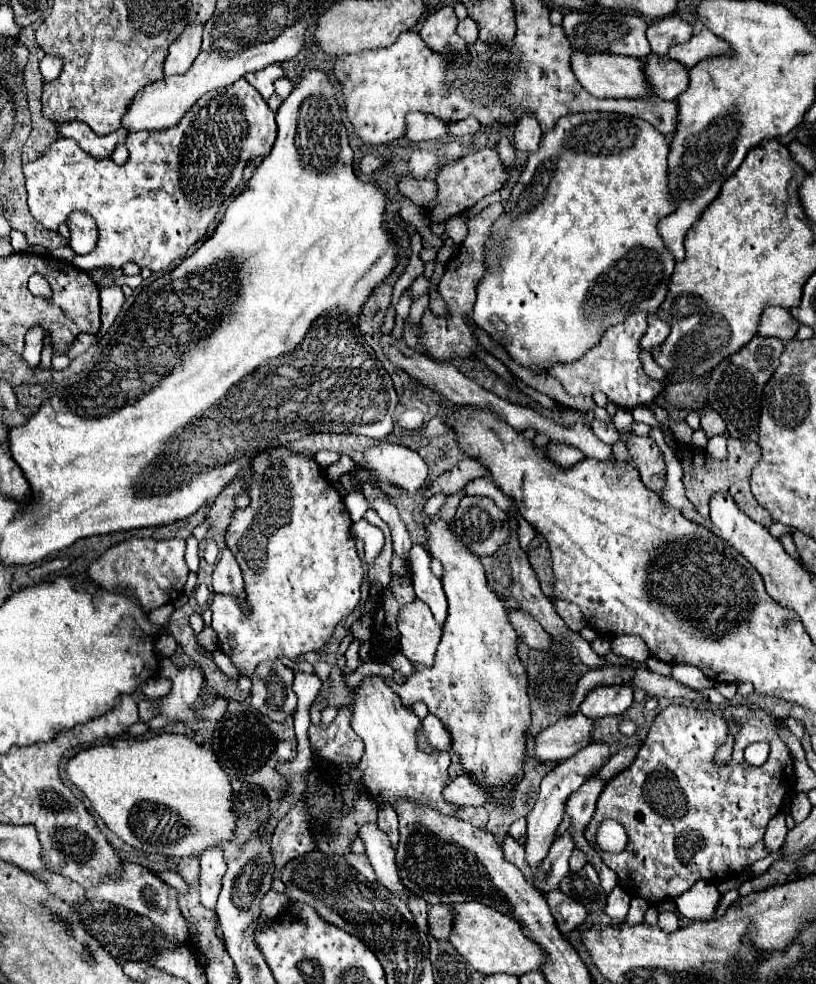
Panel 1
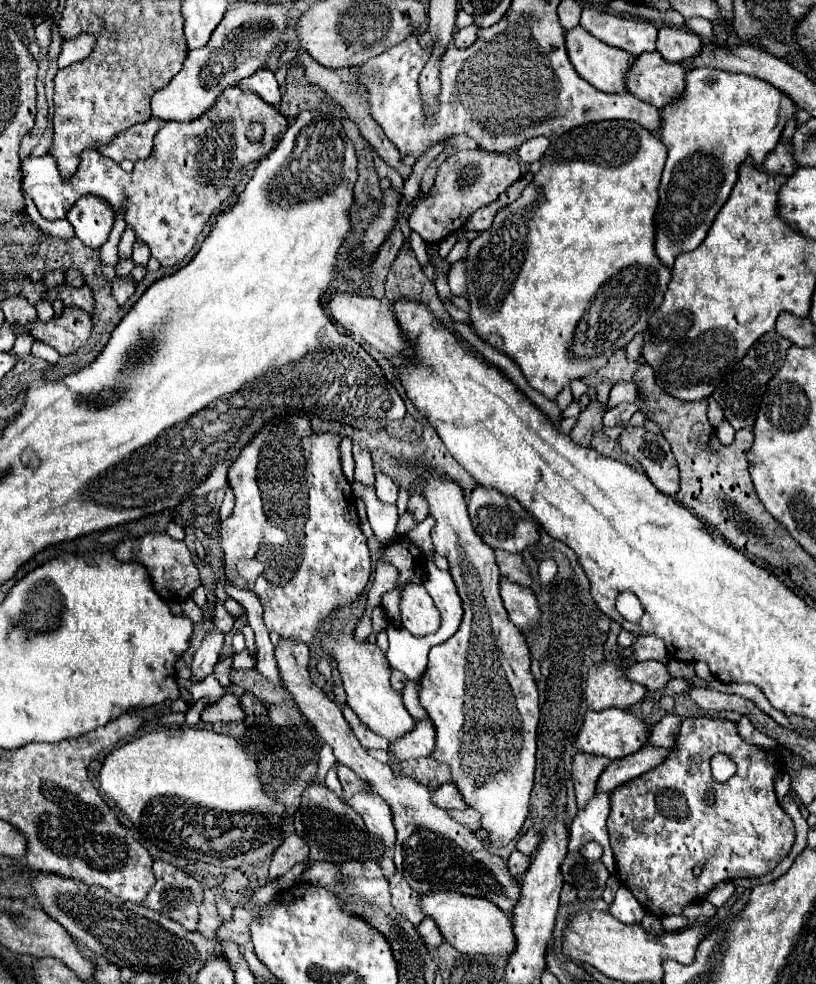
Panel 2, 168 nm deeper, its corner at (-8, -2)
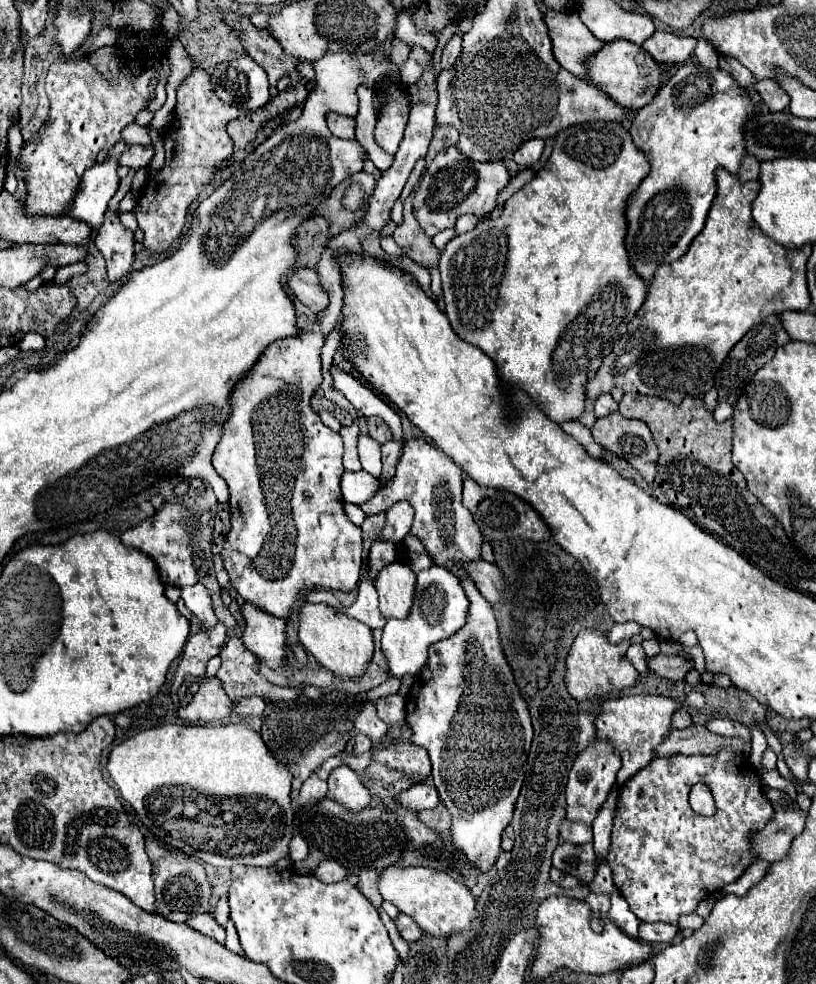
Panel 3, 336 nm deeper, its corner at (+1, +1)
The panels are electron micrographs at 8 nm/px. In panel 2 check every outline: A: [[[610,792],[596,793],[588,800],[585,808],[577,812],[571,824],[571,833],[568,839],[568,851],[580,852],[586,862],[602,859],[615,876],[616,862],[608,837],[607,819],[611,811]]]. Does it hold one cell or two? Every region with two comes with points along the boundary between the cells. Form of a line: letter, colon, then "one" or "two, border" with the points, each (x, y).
A: two, border (579, 850), (585, 842), (596, 841), (603, 848), (602, 858)

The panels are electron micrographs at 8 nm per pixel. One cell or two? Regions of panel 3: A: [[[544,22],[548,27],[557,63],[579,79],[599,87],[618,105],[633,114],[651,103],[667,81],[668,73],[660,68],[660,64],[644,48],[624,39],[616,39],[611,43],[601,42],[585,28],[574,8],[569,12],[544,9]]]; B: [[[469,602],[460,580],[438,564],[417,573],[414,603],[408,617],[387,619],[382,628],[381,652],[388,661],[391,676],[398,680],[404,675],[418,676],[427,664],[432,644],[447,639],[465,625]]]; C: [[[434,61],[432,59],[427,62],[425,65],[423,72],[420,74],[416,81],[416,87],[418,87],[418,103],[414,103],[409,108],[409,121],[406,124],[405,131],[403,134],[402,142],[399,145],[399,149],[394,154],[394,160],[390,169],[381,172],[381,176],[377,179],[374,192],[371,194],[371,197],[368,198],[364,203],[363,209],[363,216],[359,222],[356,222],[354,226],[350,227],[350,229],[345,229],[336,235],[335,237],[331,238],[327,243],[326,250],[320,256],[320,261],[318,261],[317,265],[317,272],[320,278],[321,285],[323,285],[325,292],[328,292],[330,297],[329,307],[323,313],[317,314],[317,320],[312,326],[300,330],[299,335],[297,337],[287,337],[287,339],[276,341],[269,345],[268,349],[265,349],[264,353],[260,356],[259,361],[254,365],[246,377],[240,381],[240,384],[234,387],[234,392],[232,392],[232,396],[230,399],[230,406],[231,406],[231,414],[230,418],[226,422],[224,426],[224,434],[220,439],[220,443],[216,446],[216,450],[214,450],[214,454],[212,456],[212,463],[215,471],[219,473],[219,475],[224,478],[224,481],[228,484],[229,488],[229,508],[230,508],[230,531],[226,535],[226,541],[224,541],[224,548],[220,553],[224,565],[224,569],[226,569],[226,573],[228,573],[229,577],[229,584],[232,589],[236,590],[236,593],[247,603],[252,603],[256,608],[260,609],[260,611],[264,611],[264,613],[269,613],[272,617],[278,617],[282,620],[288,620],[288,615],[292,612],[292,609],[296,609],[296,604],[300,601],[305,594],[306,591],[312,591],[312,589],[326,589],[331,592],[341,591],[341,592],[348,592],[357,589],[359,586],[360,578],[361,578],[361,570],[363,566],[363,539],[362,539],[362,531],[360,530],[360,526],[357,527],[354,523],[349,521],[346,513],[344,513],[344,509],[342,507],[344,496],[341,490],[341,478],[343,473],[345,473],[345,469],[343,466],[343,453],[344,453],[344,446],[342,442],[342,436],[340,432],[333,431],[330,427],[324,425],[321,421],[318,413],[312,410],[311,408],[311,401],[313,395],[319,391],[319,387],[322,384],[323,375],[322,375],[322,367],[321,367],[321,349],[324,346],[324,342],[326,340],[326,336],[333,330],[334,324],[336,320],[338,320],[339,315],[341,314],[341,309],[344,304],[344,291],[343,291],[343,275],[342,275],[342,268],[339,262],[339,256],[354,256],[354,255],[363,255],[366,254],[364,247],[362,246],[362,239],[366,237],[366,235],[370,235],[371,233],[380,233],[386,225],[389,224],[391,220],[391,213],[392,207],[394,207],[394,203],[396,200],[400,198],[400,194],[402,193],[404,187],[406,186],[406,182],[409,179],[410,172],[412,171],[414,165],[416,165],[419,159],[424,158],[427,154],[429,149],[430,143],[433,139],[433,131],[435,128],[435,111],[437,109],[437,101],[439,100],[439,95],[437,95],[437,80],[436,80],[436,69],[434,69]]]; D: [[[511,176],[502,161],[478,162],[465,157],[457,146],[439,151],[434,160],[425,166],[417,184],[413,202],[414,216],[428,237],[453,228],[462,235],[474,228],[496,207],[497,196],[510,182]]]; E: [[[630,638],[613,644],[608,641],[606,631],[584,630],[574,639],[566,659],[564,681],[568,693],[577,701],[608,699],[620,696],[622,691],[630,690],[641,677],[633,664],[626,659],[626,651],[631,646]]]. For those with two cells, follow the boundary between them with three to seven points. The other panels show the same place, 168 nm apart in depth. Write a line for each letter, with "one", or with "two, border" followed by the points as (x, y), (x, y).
A: two, border (605, 43), (586, 60), (587, 79)
B: one
C: one
D: two, border (479, 218), (475, 214), (464, 213), (455, 221), (453, 228)
E: one

